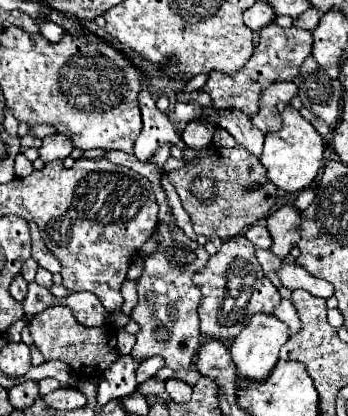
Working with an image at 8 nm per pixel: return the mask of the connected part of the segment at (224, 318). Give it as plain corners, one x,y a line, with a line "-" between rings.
237,235
225,241
215,255
211,255
207,267
193,277
193,283
199,285
203,297
199,305
201,333
209,339
235,339
239,331
247,325
247,319
255,313
273,313
275,307
283,301
279,291
269,283
255,259
255,245
243,235

